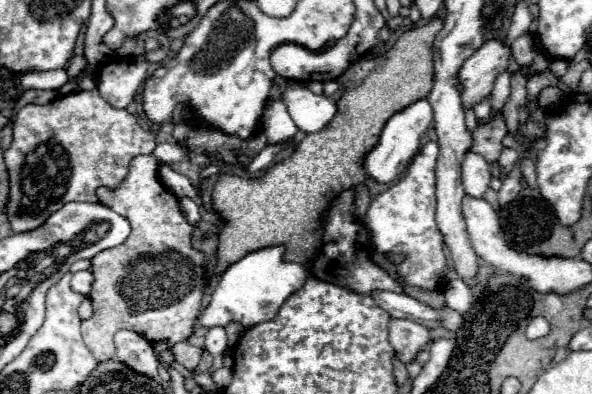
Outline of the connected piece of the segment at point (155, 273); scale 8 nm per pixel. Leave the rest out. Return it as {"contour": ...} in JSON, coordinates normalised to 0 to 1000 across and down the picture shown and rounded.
{"contour":[[[257,391],[230,396],[220,416],[216,447],[206,457],[199,477],[169,472],[162,482],[166,513],[199,538],[203,548],[209,548],[223,574],[223,589],[213,604],[213,614],[206,614],[196,629],[172,635],[169,645],[155,655],[155,690],[162,711],[152,741],[152,761],[159,777],[159,802],[139,817],[139,853],[149,888],[169,919],[193,904],[193,848],[206,832],[233,843],[247,863],[253,863],[260,873],[260,888],[270,898],[274,919],[294,919],[291,898],[280,883],[297,868],[318,863],[328,848],[331,807],[338,802],[338,761],[341,761],[341,731],[345,731],[341,675],[348,665],[348,650],[324,629],[321,594],[328,574],[321,574],[311,543],[304,538],[301,503],[291,487],[284,487],[264,452],[264,426],[267,426],[267,406]]]}

